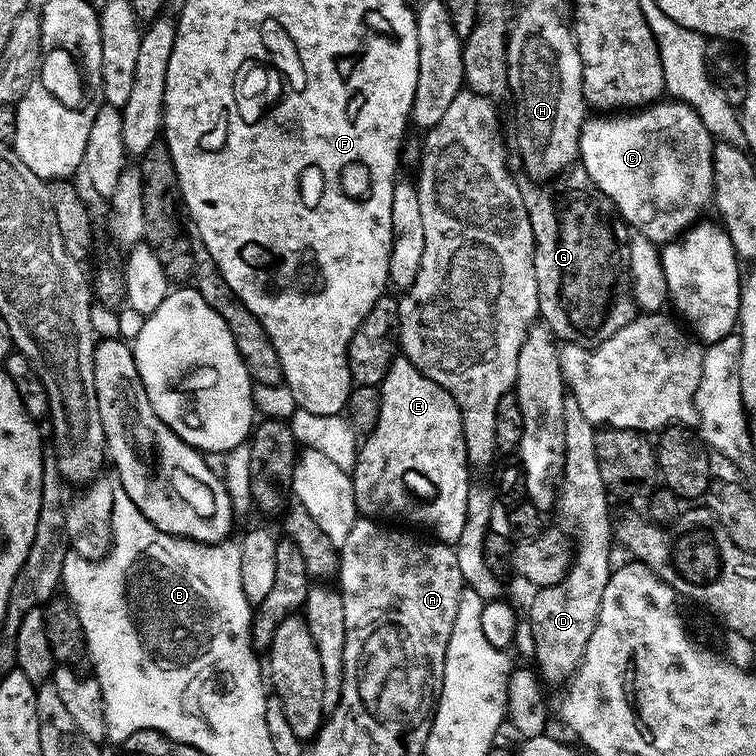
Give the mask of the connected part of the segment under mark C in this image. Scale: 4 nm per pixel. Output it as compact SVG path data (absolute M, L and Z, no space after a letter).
M657 102L647 110L636 110L631 114L616 114L611 118L600 118L604 120L589 119L585 123L580 134L580 154L579 159L582 161L582 167L586 170L589 178L595 182L595 186L600 192L608 196L617 209L620 218L624 220L627 225L630 225L636 230L641 224L644 224L642 230L651 242L655 244L665 244L677 238L681 232L685 231L689 226L697 223L701 219L700 211L704 207L709 207L712 198L712 150L714 147L714 138L706 130L703 122L698 118L698 114L694 109L688 107L686 104L679 102Z

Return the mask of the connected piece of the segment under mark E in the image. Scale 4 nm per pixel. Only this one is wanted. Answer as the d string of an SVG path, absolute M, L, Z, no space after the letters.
M403 354L397 355L392 361L386 378L378 387L382 398L380 417L374 430L363 437L356 454L356 464L350 473L359 515L364 518L379 518L384 522L399 522L404 526L417 524L418 527L433 532L428 534L437 541L454 546L465 525L470 487L470 465L458 406L445 388L426 378L426 374L419 372L414 362L410 362Z

